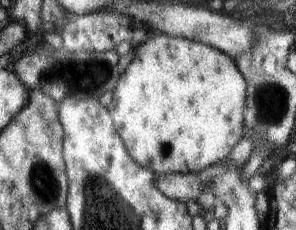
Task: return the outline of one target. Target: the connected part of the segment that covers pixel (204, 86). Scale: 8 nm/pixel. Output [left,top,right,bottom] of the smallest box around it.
[108,33,246,175]

